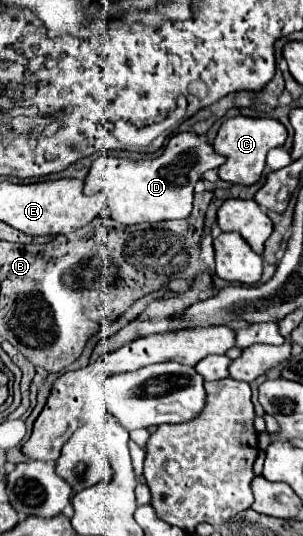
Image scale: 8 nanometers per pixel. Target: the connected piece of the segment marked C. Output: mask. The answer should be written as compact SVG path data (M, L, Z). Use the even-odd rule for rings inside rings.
M233 116L225 120L215 136L213 146L219 154L227 156L227 162L219 168L219 178L233 184L253 184L261 178L265 168L265 156L271 148L285 144L287 130L275 118L253 118L253 116Z

